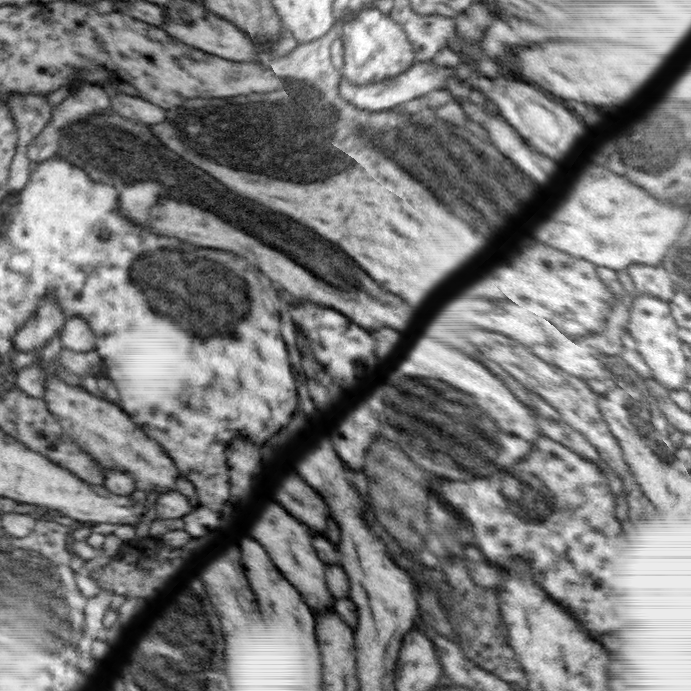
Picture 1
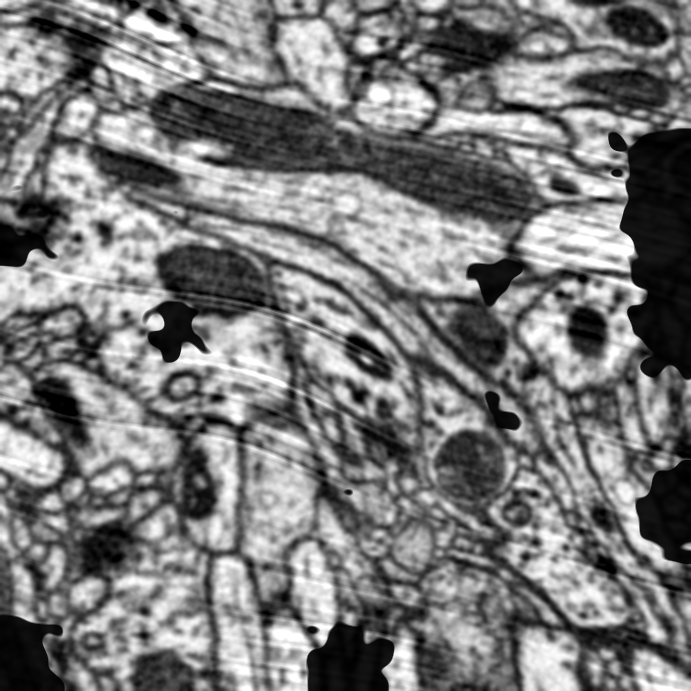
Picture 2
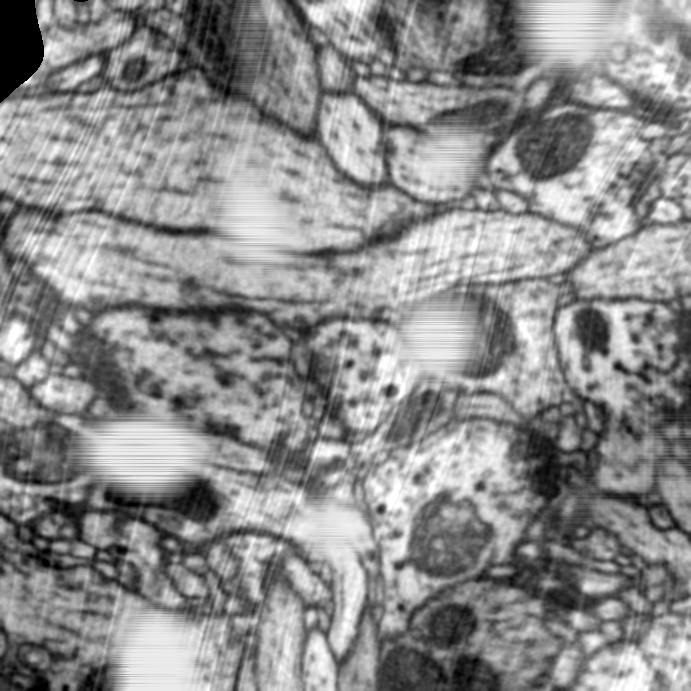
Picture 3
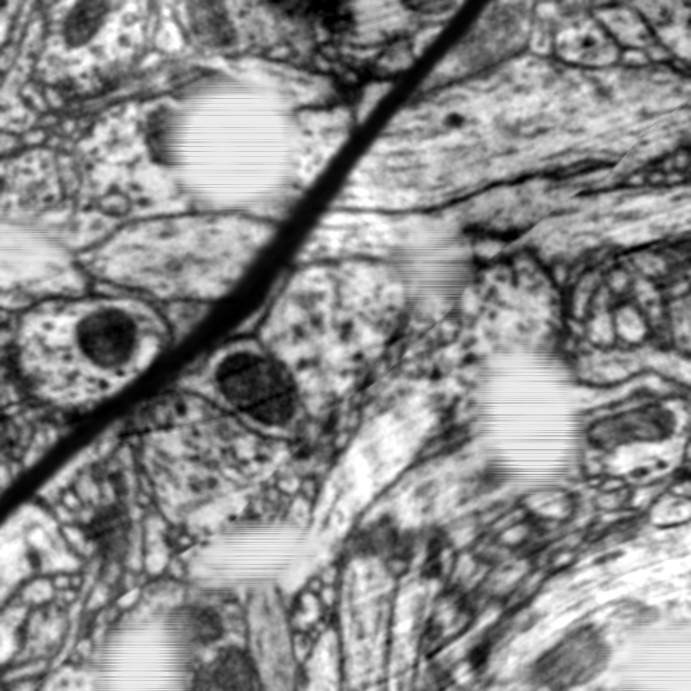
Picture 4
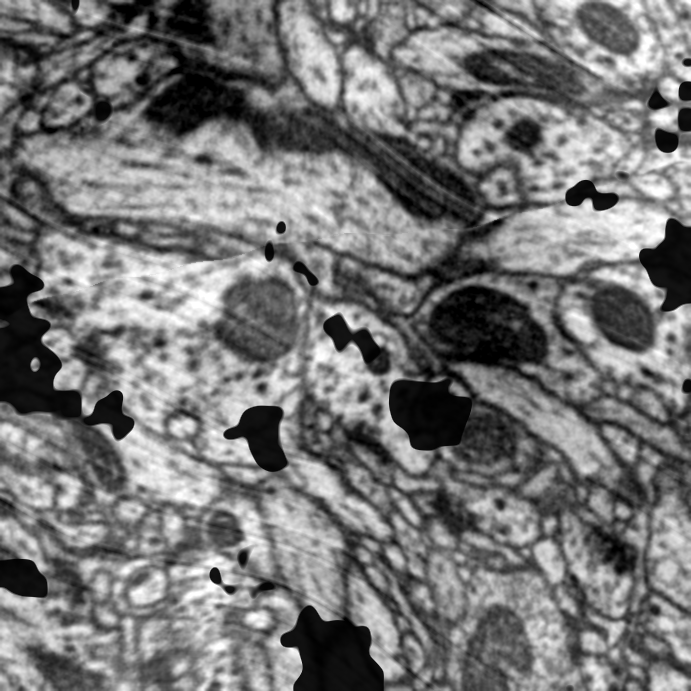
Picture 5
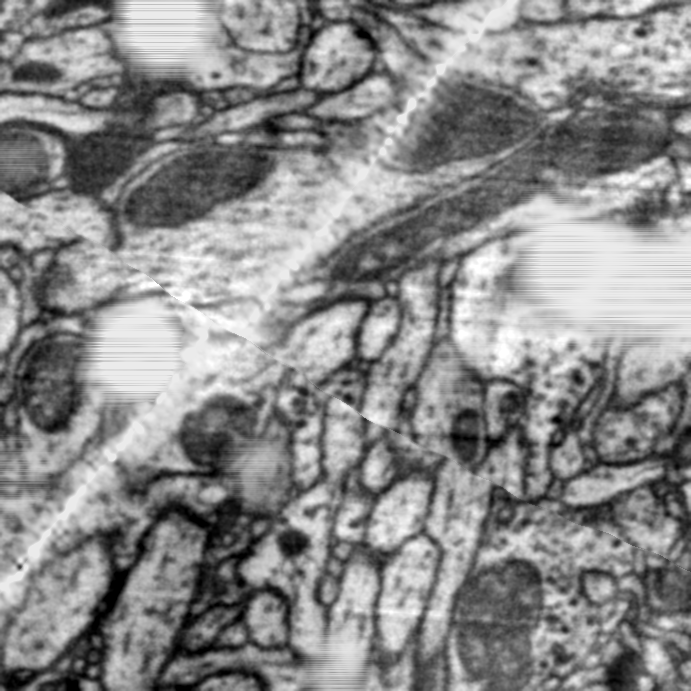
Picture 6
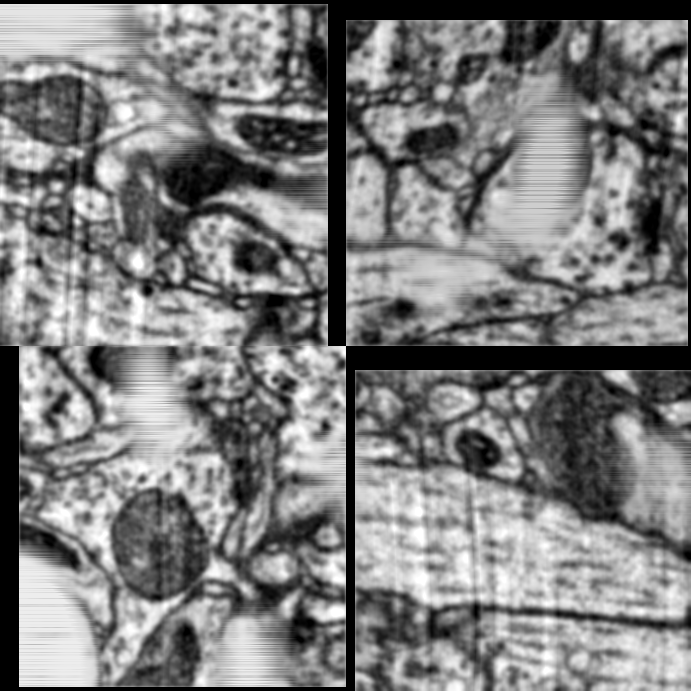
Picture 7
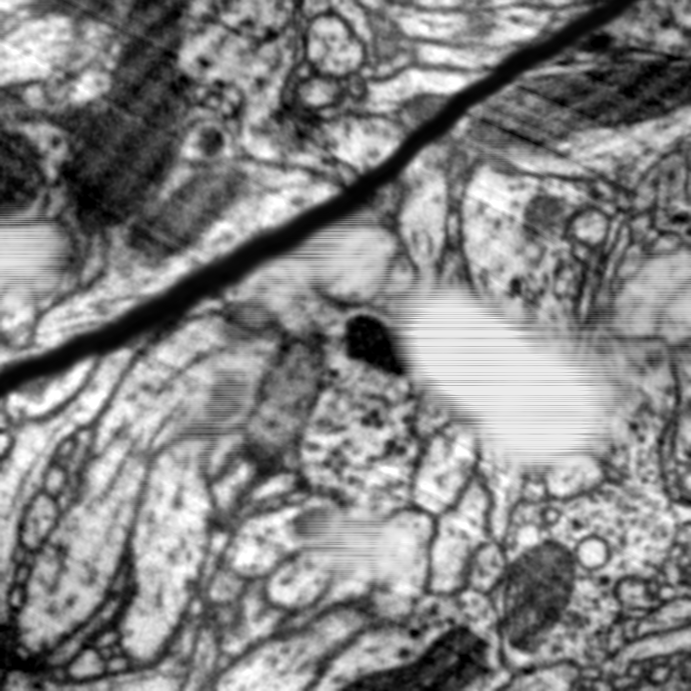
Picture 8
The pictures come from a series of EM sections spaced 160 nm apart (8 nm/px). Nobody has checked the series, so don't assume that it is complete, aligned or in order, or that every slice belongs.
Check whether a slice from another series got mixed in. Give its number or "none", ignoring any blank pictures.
none

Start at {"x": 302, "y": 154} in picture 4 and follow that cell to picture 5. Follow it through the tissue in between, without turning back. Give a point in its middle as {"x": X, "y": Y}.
{"x": 369, "y": 93}

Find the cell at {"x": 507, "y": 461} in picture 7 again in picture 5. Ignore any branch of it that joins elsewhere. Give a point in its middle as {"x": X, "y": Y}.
{"x": 70, "y": 102}

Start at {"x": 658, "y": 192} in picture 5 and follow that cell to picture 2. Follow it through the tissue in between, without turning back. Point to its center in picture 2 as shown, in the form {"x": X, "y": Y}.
{"x": 560, "y": 182}

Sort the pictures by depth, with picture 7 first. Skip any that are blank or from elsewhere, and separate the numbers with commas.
7, 3, 4, 5, 2, 1, 6, 8

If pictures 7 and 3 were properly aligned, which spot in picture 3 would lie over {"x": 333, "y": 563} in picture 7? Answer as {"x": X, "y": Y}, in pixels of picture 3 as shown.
{"x": 663, "y": 554}

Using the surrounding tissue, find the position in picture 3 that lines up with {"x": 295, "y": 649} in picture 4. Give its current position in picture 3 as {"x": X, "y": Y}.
{"x": 340, "y": 625}

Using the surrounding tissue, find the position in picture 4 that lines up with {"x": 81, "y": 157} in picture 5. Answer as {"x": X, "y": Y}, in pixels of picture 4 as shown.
{"x": 588, "y": 99}

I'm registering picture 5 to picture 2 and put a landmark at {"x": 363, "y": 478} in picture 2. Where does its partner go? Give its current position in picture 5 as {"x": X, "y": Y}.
{"x": 363, "y": 471}

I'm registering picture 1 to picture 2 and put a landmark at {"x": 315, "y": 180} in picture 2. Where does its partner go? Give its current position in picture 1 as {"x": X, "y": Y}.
{"x": 334, "y": 194}

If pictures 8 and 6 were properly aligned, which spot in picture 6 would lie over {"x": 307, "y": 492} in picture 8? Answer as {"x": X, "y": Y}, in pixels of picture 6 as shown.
{"x": 293, "y": 504}

